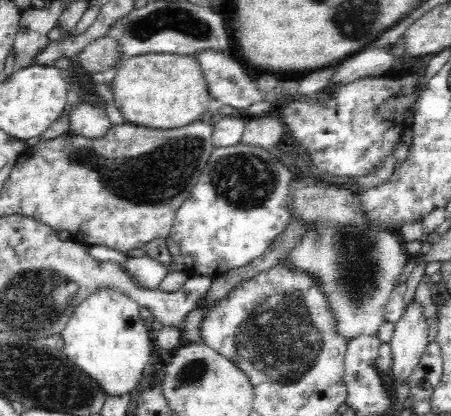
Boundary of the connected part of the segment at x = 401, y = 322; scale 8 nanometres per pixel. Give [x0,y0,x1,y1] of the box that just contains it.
[389,299,431,385]

